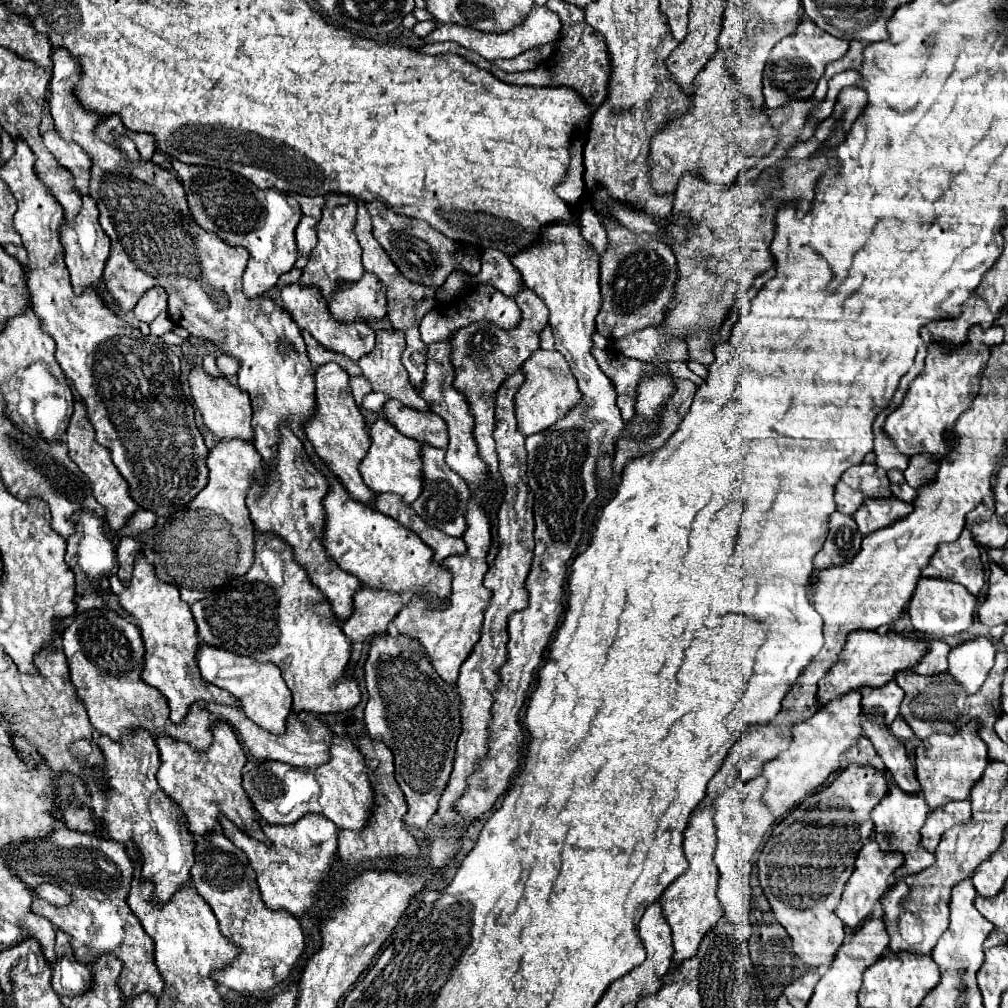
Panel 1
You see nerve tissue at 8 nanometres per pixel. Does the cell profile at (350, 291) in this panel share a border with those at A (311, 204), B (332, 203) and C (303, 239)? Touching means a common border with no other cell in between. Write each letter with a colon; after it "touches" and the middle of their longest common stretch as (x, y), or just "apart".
A: apart
B: touches (344, 283)
C: apart

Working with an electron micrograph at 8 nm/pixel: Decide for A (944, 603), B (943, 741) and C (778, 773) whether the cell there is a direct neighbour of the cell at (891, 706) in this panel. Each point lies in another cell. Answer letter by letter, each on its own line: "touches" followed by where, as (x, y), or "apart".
A: apart
B: apart
C: touches (860, 701)

